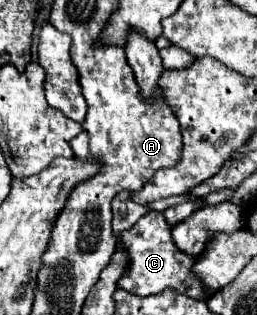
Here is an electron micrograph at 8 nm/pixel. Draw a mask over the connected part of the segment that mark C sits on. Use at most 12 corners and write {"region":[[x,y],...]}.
{"region":[[160,211],[118,241],[132,265],[120,287],[156,295],[172,287],[194,299],[210,289],[192,273]]}

